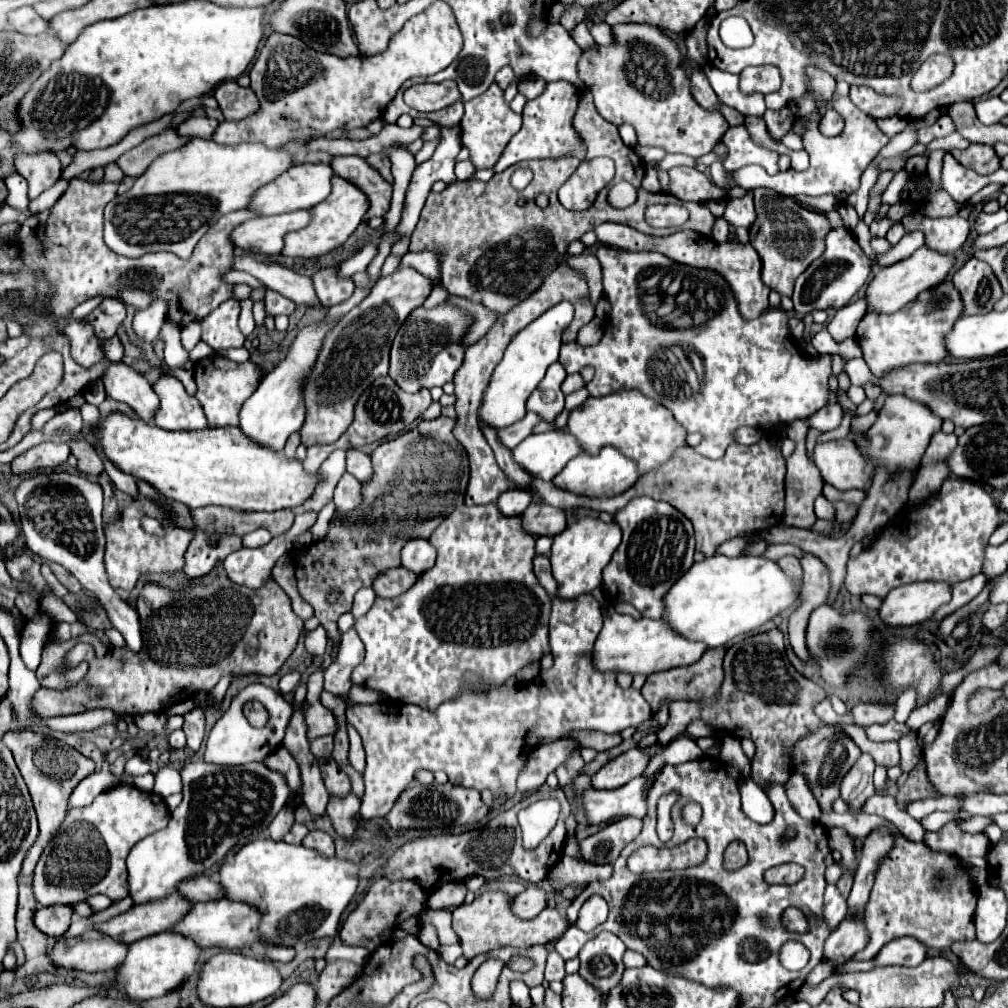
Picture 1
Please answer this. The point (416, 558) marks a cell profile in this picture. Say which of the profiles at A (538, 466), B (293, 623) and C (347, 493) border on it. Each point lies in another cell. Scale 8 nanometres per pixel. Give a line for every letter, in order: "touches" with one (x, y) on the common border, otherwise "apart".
A: apart
B: apart
C: apart

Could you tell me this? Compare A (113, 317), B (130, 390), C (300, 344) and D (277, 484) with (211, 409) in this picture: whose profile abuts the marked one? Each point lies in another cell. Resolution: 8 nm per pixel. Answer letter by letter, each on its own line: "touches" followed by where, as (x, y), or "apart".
A: apart
B: apart
C: touches (246, 399)
D: touches (223, 426)

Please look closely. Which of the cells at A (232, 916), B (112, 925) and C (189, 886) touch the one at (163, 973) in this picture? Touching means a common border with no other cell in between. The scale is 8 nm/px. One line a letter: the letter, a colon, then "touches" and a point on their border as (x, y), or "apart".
A: touches (187, 936)
B: touches (148, 935)
C: apart

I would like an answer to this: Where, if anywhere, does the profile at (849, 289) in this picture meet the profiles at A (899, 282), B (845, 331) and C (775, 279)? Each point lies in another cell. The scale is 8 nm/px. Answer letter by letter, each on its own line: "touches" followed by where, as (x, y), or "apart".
A: touches (867, 281)
B: touches (846, 304)
C: touches (810, 262)

